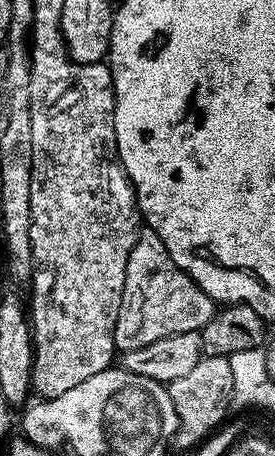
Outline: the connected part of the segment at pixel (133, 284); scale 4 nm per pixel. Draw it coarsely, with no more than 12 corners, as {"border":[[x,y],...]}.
{"border":[[144,228],[129,251],[116,350],[199,333],[217,303]]}

